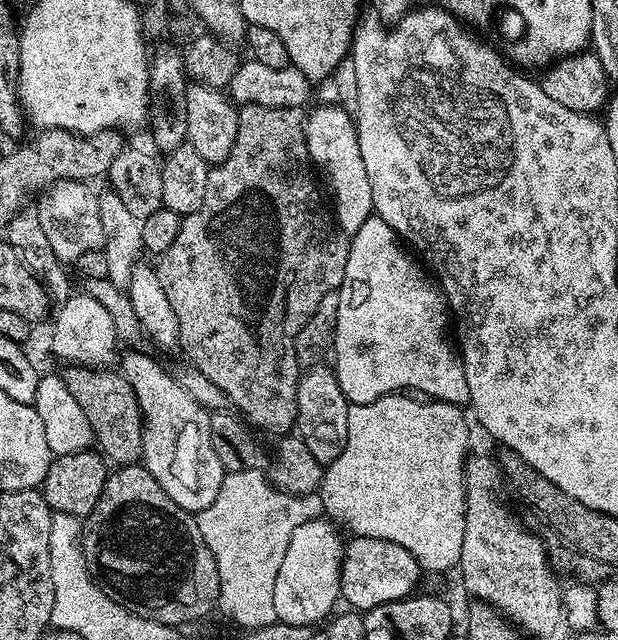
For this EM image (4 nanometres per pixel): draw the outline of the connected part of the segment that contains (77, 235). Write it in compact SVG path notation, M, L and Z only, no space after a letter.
M60 179L37 195L36 209L40 216L40 228L44 228L44 236L48 236L48 244L52 244L52 252L56 252L59 262L72 264L84 252L92 252L105 247L104 227L100 224L100 208L98 194L93 185L76 179Z

